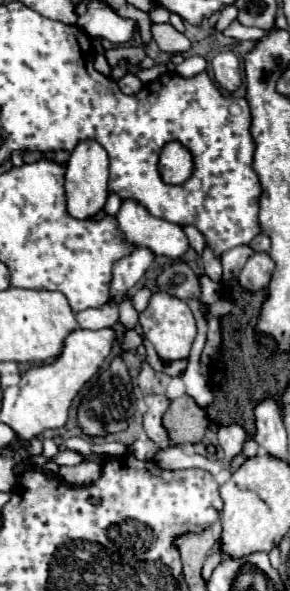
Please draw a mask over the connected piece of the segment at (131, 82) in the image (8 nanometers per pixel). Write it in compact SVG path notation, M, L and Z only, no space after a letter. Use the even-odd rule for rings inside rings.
M126 73L126 75L118 81L118 87L120 87L122 93L126 93L126 95L134 95L134 93L138 93L138 91L142 89L142 81L140 81L138 77Z

